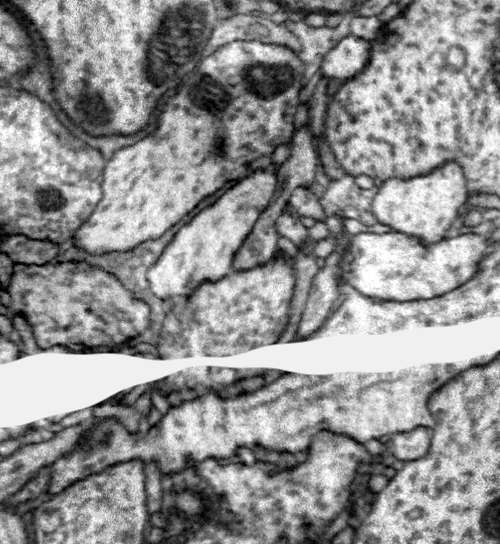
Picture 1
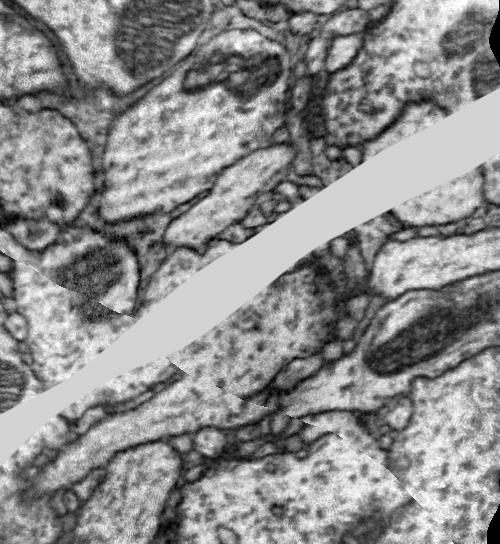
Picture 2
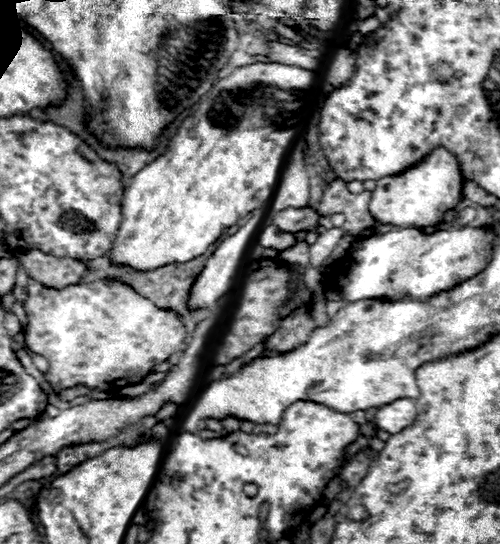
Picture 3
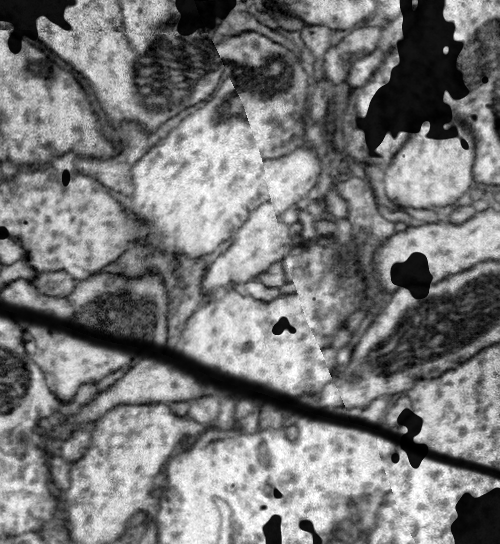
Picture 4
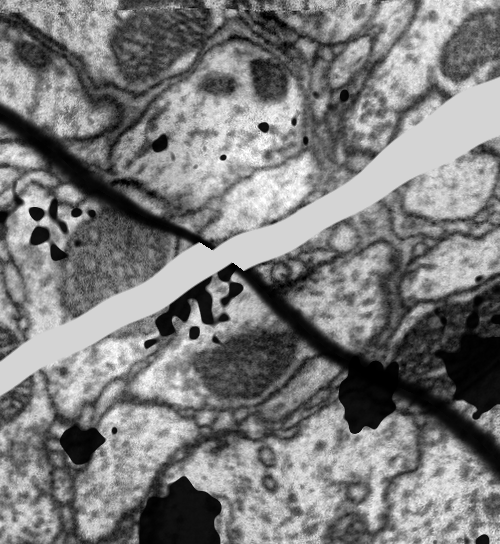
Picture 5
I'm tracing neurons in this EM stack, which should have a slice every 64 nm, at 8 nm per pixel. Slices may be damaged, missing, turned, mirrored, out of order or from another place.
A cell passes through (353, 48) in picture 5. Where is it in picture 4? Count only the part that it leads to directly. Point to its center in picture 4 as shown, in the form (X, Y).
(358, 43)

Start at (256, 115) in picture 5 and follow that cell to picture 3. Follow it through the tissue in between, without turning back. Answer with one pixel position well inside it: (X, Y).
(258, 133)

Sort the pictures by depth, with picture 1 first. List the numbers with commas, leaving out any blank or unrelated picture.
1, 3, 2, 4, 5

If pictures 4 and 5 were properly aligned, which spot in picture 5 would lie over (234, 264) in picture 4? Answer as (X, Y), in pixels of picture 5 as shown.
(215, 232)

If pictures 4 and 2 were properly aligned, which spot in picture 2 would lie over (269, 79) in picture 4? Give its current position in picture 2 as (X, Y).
(256, 69)

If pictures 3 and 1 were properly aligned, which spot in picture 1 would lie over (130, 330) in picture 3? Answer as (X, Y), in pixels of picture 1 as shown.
(103, 301)

